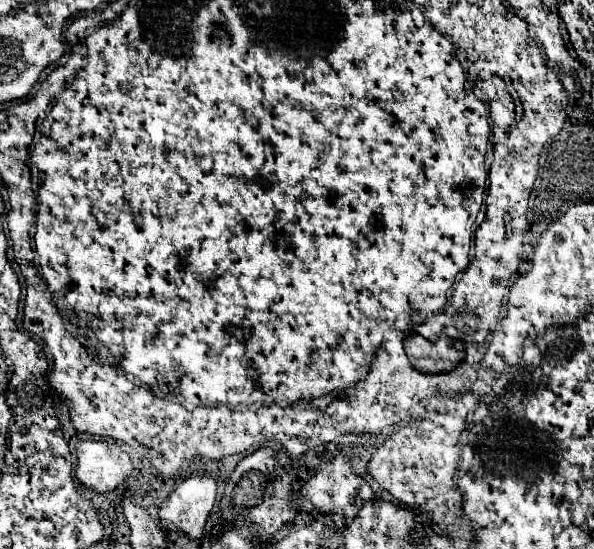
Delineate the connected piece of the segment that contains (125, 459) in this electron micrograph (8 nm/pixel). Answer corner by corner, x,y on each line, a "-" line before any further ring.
81,440
77,444
77,480
97,492
121,486
133,472
131,456
111,442

